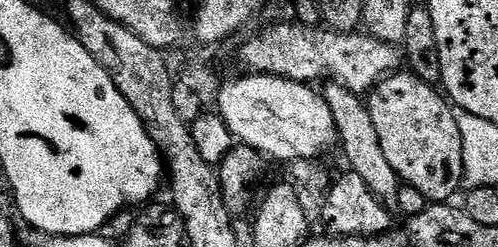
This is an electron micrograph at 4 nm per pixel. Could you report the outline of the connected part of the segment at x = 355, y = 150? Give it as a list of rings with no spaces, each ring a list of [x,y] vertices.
[[[327,81],[325,86],[326,90],[323,89],[321,95],[328,104],[328,112],[332,112],[332,120],[338,129],[337,145],[342,146],[342,154],[350,165],[347,167],[353,174],[360,176],[360,180],[364,180],[368,188],[372,188],[374,195],[385,206],[397,207],[400,179],[396,168],[392,168],[392,164],[388,164],[384,156],[384,148],[380,144],[380,135],[376,132],[376,124],[372,120],[367,99],[363,95],[344,88],[339,82]]]

